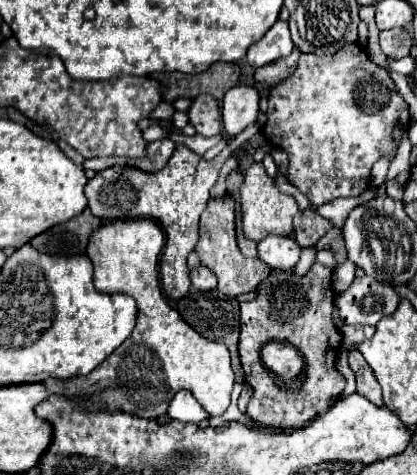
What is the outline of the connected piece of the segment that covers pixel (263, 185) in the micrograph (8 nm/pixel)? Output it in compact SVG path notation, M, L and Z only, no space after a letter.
M252 163L244 175L244 183L240 187L242 195L242 215L244 215L244 235L252 241L260 241L268 235L290 235L294 231L292 217L298 213L296 199L284 195L274 185L274 179L266 173L262 163Z

